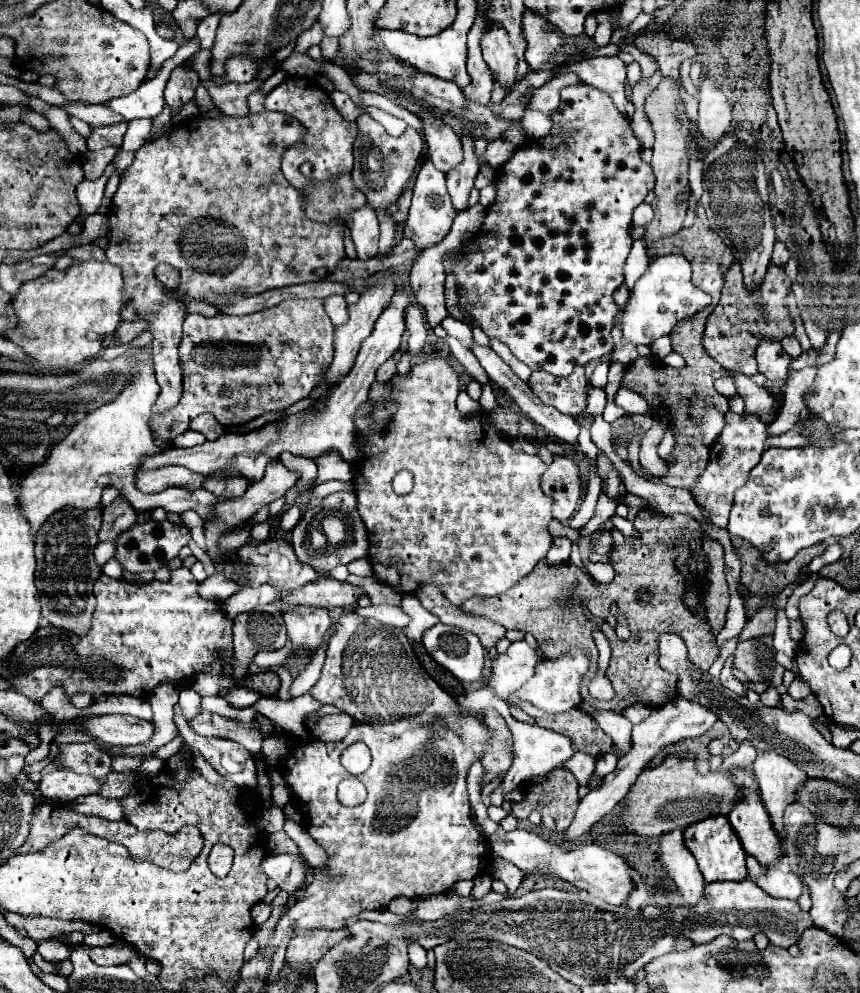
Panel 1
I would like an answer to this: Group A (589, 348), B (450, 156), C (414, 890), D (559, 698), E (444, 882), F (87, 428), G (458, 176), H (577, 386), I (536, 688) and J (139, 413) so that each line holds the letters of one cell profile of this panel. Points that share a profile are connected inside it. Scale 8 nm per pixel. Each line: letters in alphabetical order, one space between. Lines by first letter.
A
B
C E
D I
F J
G
H

